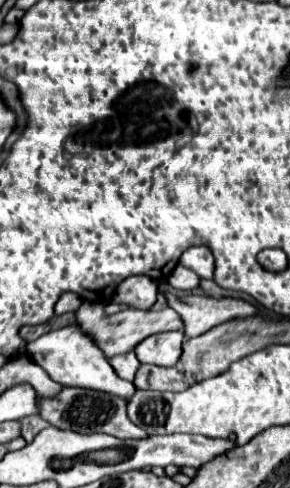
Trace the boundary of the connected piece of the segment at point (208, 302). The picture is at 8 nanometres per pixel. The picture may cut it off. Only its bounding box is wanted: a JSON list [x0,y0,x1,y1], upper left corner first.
[168,294,258,336]

